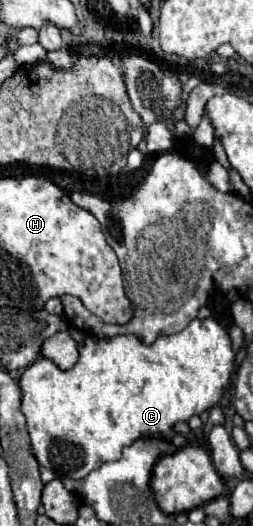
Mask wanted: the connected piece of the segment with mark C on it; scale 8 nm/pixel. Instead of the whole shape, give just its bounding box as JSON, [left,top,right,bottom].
[21,319,235,479]

